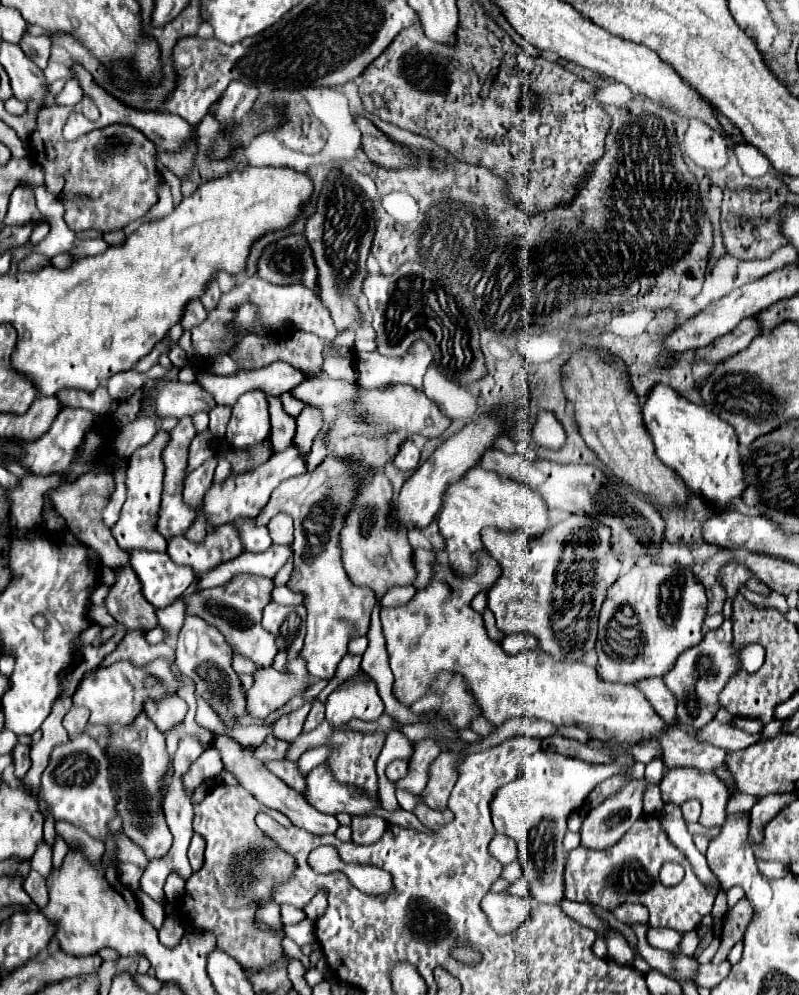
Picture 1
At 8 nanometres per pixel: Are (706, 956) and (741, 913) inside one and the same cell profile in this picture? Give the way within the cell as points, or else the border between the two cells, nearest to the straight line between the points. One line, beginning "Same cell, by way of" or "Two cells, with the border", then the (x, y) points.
Two cells, with the border (712, 963), (712, 960), (714, 959), (714, 956), (716, 955), (718, 948), (720, 948), (719, 935)

